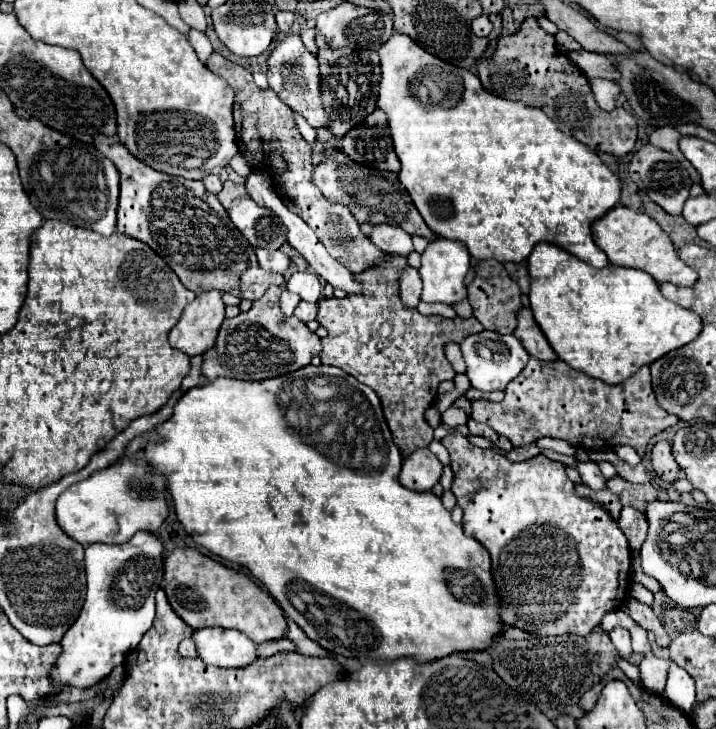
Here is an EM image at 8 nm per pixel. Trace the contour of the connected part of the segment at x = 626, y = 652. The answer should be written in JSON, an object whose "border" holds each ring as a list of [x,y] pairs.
{"border":[[[614,628],[610,634],[612,644],[618,648],[622,658],[628,658],[632,654],[632,646],[630,646],[630,632],[626,628]]]}

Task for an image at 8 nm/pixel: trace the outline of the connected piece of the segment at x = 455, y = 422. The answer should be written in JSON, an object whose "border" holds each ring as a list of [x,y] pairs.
{"border":[[[452,406],[442,414],[442,424],[450,426],[450,428],[456,428],[456,426],[466,424],[466,422],[468,422],[468,414],[464,410],[460,410],[460,408]]]}

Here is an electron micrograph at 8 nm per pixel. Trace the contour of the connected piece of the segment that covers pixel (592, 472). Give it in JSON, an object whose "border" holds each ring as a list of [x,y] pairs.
{"border":[[[578,462],[578,472],[582,480],[592,488],[592,490],[602,490],[606,488],[606,478],[602,476],[600,468],[596,462]]]}

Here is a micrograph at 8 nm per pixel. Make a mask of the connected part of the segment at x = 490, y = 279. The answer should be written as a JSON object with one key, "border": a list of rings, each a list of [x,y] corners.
{"border":[[[480,260],[474,264],[476,268],[476,276],[472,280],[472,284],[468,286],[468,302],[472,306],[472,314],[478,318],[478,322],[486,328],[486,330],[494,330],[498,334],[512,334],[518,320],[518,310],[522,308],[522,292],[518,288],[518,284],[508,276],[504,264],[500,264],[498,260]]]}

